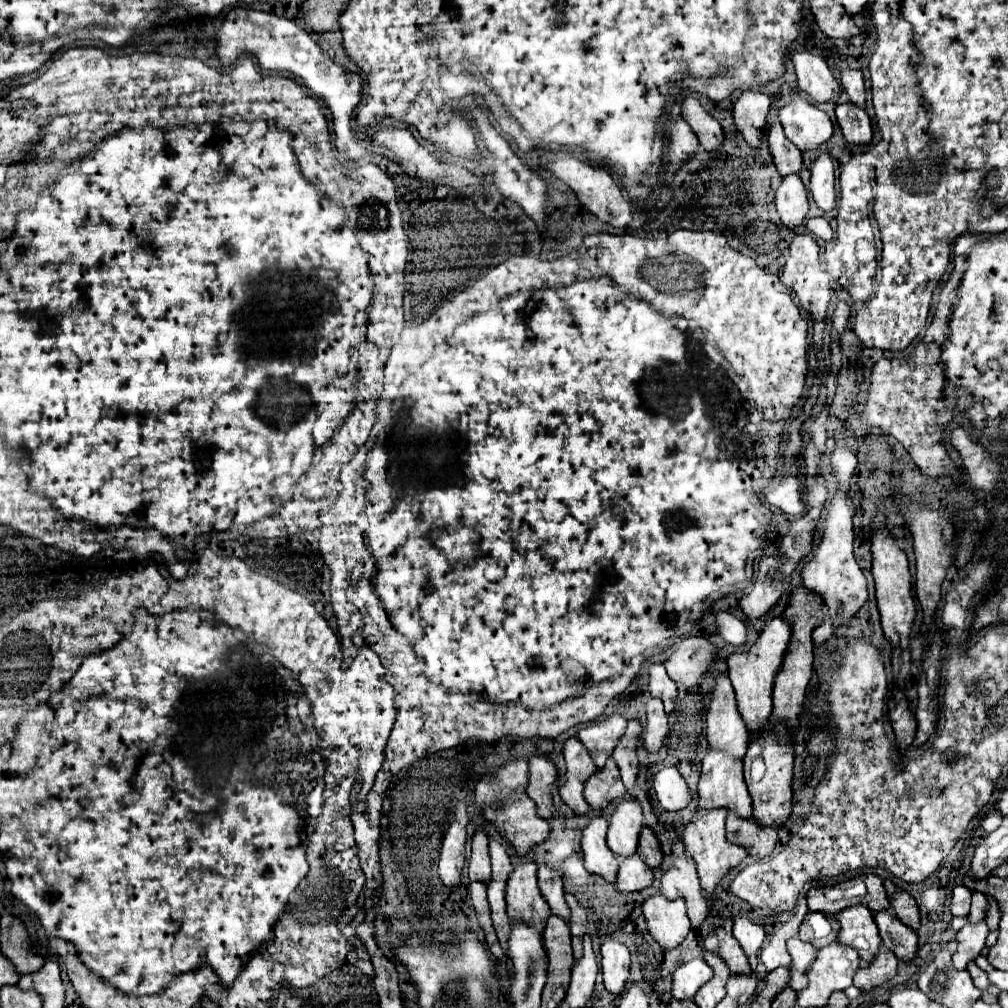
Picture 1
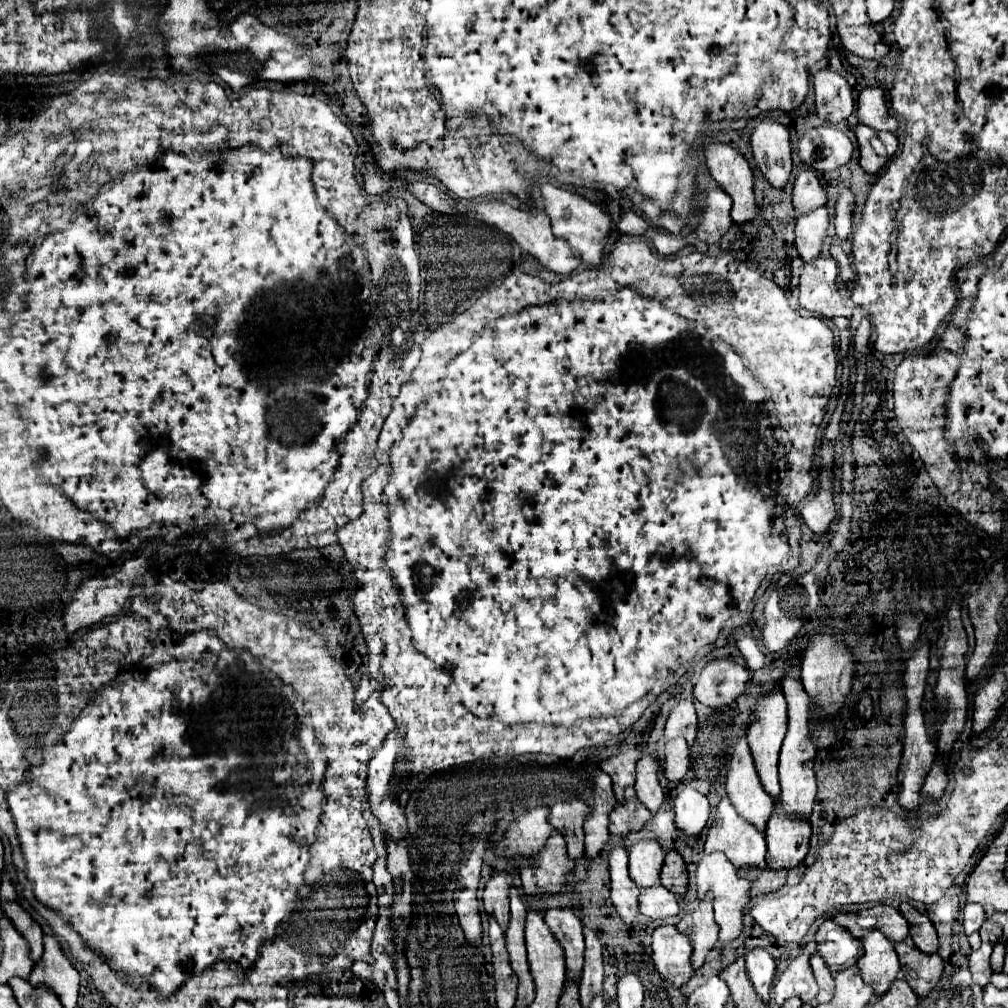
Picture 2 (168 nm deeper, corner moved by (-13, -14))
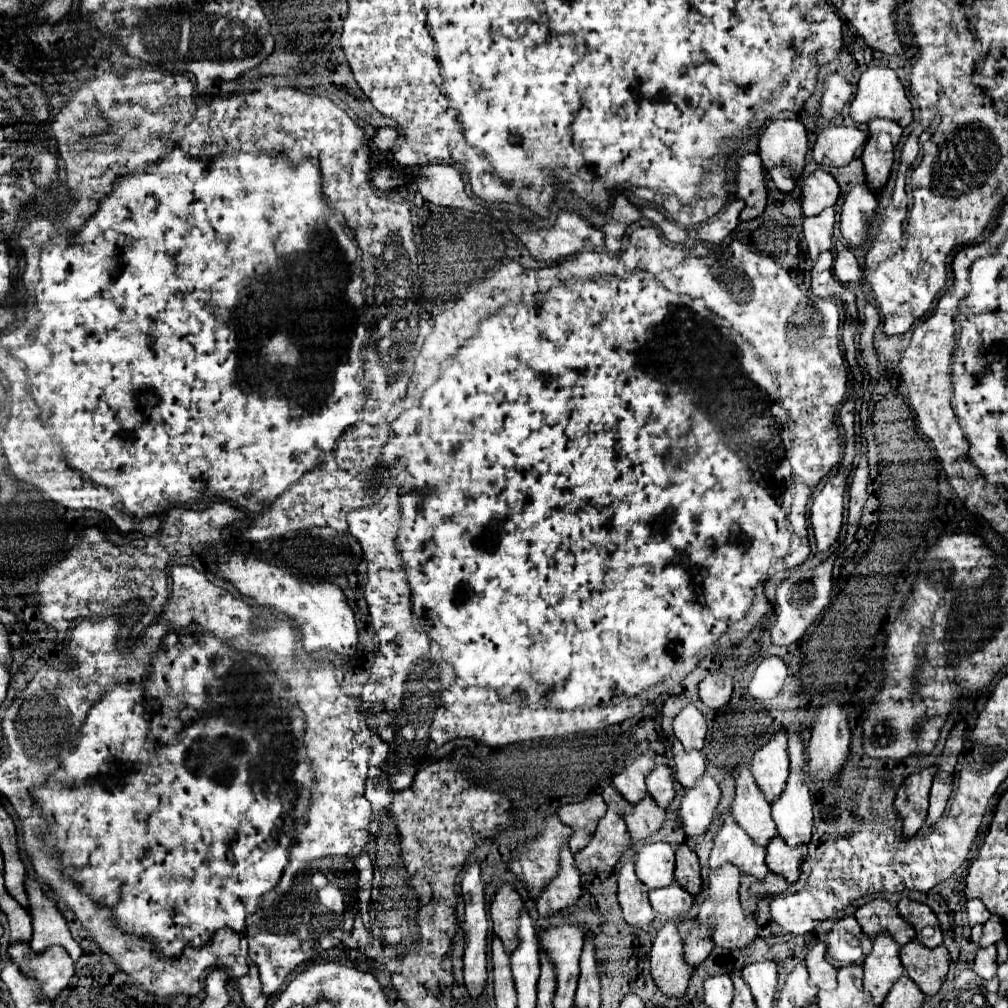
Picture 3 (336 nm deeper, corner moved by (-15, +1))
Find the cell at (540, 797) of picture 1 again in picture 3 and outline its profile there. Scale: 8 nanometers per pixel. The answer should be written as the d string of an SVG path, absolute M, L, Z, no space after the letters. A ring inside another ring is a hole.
M593 796L579 804L567 804L559 808L559 818L575 832L575 836L569 842L569 850L573 854L583 850L591 842L597 822L605 816L605 812L607 812L607 804L601 796Z

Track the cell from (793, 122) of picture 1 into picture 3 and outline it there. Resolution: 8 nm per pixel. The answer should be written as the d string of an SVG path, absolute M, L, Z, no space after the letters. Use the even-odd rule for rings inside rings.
M829 124L815 142L813 158L821 166L847 166L853 158L857 148L861 148L867 140L867 134L855 126L835 126Z

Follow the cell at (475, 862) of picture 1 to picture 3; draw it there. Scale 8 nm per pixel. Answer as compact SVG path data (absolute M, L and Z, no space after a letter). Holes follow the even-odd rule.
M501 886L491 904L491 918L493 930L507 948L507 954L515 950L515 944L519 944L519 940L515 940L515 928L519 928L521 910L523 910L521 896L511 886Z

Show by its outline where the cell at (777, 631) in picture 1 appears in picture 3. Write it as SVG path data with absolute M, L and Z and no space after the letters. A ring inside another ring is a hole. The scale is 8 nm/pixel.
M783 732L771 736L769 742L755 752L751 762L751 774L769 804L773 804L783 794L789 776L787 736Z

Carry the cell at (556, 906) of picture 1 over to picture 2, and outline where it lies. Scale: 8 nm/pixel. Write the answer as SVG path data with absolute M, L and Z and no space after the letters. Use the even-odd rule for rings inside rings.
M547 909L545 921L565 949L567 979L579 979L583 969L583 925L571 909Z

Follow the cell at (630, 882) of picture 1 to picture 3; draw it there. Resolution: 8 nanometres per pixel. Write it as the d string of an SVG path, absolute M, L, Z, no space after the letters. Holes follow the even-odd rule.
M677 882L667 888L651 890L649 900L651 900L651 906L655 912L665 914L669 918L677 918L683 912L691 910L691 906L693 906L693 896L689 892L685 892Z

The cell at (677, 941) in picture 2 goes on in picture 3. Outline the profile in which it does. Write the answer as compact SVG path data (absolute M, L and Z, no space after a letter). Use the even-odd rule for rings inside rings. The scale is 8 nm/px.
M667 922L657 932L649 960L657 988L669 998L683 998L695 968L683 960L683 942L679 940L679 932L673 922Z

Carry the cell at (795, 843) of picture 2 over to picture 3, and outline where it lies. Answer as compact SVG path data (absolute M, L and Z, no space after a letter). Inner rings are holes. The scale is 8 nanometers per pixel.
M773 838L767 846L765 864L769 872L779 872L779 876L783 876L787 884L793 884L799 880L799 874L801 874L799 866L805 856L807 856L807 846L791 848L781 838Z

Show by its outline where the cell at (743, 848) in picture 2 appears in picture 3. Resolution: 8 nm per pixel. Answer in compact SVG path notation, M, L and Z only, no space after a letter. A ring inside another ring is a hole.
M729 814L725 818L725 826L717 830L713 850L711 850L711 868L721 868L723 864L735 864L741 872L751 872L751 876L767 876L767 866L765 866L765 850L757 846L733 820Z

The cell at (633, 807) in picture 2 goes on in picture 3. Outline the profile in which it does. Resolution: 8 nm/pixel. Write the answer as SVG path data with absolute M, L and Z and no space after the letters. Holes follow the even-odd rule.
M647 796L639 804L635 804L635 812L629 814L625 818L625 822L627 822L631 838L643 842L647 836L661 830L665 818L667 818L667 810L657 806L655 800L651 800L651 796Z

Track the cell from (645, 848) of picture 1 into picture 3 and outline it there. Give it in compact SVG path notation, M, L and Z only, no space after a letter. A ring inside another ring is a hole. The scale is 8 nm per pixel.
M681 844L677 848L677 868L675 868L675 878L677 882L693 896L697 896L703 888L703 882L701 882L701 874L699 874L699 858L697 854L687 846L687 844Z

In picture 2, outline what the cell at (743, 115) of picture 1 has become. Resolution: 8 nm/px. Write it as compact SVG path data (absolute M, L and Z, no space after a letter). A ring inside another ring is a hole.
M761 119L751 133L753 157L773 187L785 187L791 175L791 143L785 125L775 119Z

